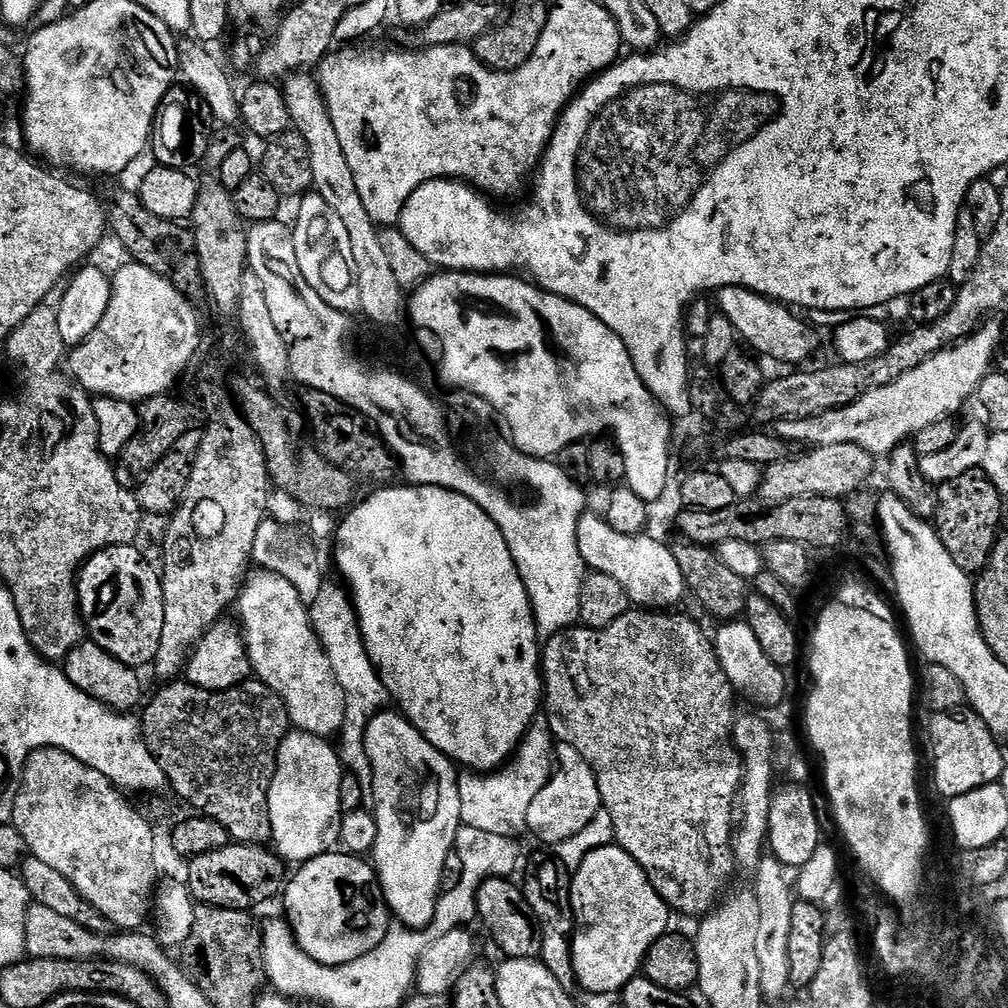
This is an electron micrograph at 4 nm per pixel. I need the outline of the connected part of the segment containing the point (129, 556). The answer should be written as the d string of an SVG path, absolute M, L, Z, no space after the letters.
M115 544L109 548L104 548L100 552L95 552L94 555L82 565L78 573L76 595L80 605L80 615L84 618L84 626L91 643L102 646L102 650L114 654L114 658L118 658L118 662L126 662L137 670L143 669L143 664L151 665L153 661L155 661L156 655L158 654L158 646L162 642L162 626L164 625L164 586L161 573L157 571L157 569L156 572L152 569L151 562L136 549L136 546L132 544Z

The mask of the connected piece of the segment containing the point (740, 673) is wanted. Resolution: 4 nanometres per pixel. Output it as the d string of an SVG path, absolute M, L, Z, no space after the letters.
M733 620L723 623L713 637L713 648L719 659L719 664L731 682L733 691L758 706L757 709L774 708L780 705L786 696L787 673L766 656L760 641L756 638L755 630L744 620Z

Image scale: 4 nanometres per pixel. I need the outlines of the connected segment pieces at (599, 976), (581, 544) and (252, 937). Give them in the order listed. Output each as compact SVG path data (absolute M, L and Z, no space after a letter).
M610 843L586 854L582 866L572 872L572 957L577 985L596 996L604 996L607 992L623 993L624 987L641 975L644 956L650 946L669 931L668 915L668 905L626 849Z
M586 512L578 526L578 548L585 565L591 570L616 578L626 590L633 605L648 610L668 610L685 596L687 587L684 572L680 570L673 549L656 539L641 534L618 534L604 519Z
M211 906L197 907L194 926L182 947L182 964L190 973L196 985L208 996L209 1000L220 1000L220 1004L256 1004L258 993L266 982L260 979L264 970L264 937L261 925L251 920L248 912Z

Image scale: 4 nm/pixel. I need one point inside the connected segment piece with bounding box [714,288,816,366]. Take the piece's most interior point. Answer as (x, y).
(769, 327)

